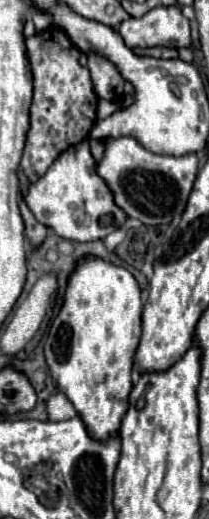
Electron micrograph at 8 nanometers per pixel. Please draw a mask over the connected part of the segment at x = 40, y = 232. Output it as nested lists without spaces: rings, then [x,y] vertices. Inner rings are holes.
[[[20,201],[20,213],[22,213],[22,219],[24,219],[24,225],[26,225],[26,237],[30,237],[30,241],[32,241],[32,245],[40,245],[42,241],[44,241],[44,237],[46,237],[46,227],[42,225],[42,223],[38,223],[36,219],[34,219],[34,215],[30,213],[30,209],[26,207],[26,203],[24,201]]]

